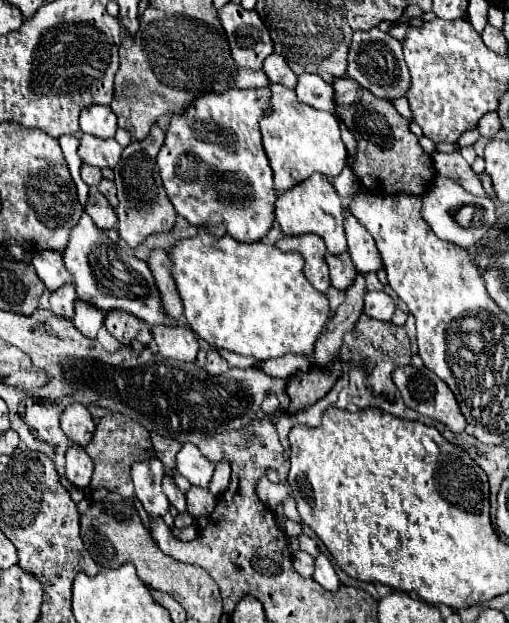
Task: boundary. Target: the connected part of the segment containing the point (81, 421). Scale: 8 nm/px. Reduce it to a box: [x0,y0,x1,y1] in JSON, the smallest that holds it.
[60,404,96,446]

